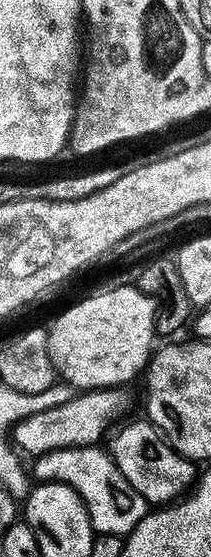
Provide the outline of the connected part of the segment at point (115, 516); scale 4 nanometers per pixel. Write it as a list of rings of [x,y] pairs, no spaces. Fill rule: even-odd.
[[[102,445],[72,446],[70,450],[49,450],[34,459],[34,477],[39,482],[67,482],[83,497],[87,515],[91,517],[91,528],[96,535],[114,534],[126,536],[135,529],[148,513],[147,503],[138,492],[121,476],[115,459]]]

